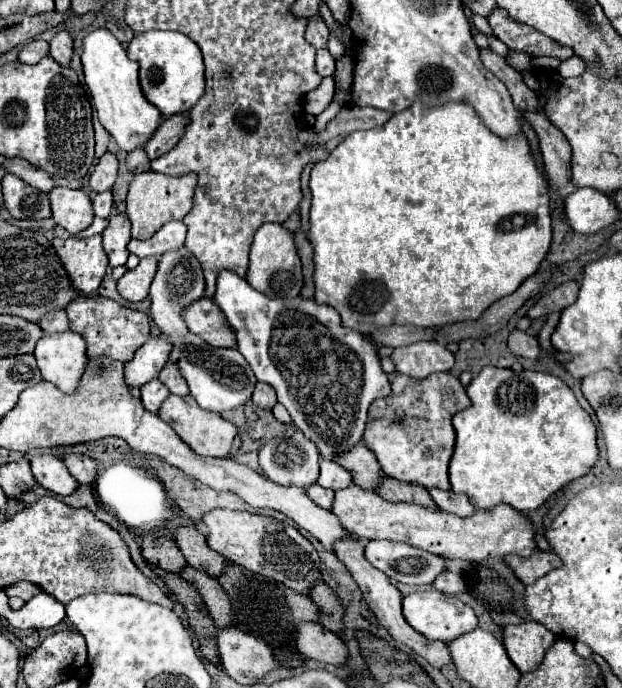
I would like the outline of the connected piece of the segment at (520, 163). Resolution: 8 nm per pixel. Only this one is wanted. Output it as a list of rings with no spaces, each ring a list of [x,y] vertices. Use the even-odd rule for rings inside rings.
[[[416,101],[412,107],[404,109],[402,113],[396,113],[392,119],[388,119],[384,125],[368,129],[368,131],[354,131],[352,135],[348,135],[332,153],[326,161],[320,161],[312,167],[312,175],[310,175],[310,191],[312,191],[312,209],[310,209],[310,243],[314,247],[314,285],[316,285],[316,295],[314,299],[318,303],[326,303],[332,305],[340,317],[342,317],[342,325],[356,329],[364,335],[372,333],[378,327],[388,327],[388,325],[418,325],[418,327],[446,327],[458,321],[468,321],[468,319],[478,319],[494,301],[510,295],[516,287],[520,287],[520,283],[524,279],[528,279],[530,275],[534,275],[540,267],[540,263],[546,259],[546,253],[550,249],[552,243],[552,217],[550,217],[550,195],[548,195],[548,187],[546,187],[546,179],[542,175],[542,171],[538,169],[534,155],[530,151],[530,143],[526,139],[526,135],[516,135],[514,139],[502,139],[498,135],[494,135],[492,131],[486,129],[486,125],[480,121],[480,117],[476,115],[476,111],[468,105],[468,103],[446,103],[442,107],[434,107],[434,109],[426,109],[426,105],[422,101]]]

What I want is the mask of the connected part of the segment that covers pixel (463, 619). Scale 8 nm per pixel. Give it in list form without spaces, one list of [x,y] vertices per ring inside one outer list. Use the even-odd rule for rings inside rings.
[[[422,591],[404,597],[404,619],[426,639],[444,641],[444,643],[450,643],[452,639],[478,627],[478,617],[470,605],[462,603],[452,595],[444,595],[440,591]]]

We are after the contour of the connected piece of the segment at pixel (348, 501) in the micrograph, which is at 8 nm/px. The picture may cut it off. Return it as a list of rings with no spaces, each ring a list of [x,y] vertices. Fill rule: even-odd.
[[[314,483],[308,487],[308,497],[322,509],[332,507],[332,513],[338,517],[340,525],[358,539],[386,539],[408,543],[440,557],[466,559],[474,563],[480,563],[488,557],[506,557],[510,553],[530,557],[538,549],[534,543],[534,529],[530,519],[510,505],[498,505],[494,511],[476,511],[472,517],[464,519],[440,509],[432,511],[414,503],[388,503],[374,491],[362,491],[354,483],[346,489],[340,489],[336,497],[332,489],[324,489]]]

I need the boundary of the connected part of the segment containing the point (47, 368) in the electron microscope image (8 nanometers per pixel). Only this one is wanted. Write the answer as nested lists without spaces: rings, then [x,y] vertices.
[[[46,333],[36,343],[36,361],[42,371],[42,379],[54,383],[62,393],[74,393],[80,377],[86,369],[86,341],[72,333]]]

